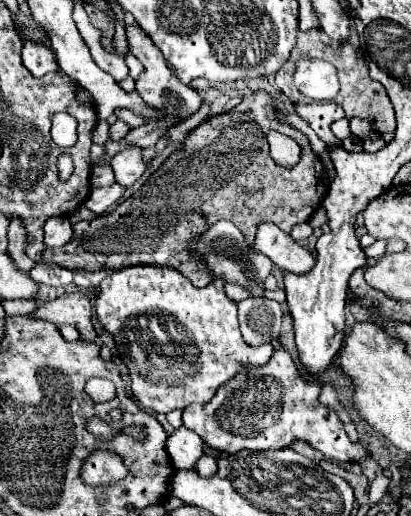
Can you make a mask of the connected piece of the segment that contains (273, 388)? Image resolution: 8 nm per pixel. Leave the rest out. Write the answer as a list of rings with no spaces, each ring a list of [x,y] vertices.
[[[282,347],[272,353],[270,361],[262,367],[242,371],[216,391],[210,403],[190,405],[182,413],[182,425],[204,439],[210,449],[234,455],[236,451],[268,451],[288,447],[292,441],[302,439],[318,449],[332,461],[360,461],[364,445],[352,443],[334,411],[318,403],[320,385],[308,375],[300,375],[296,363]]]

